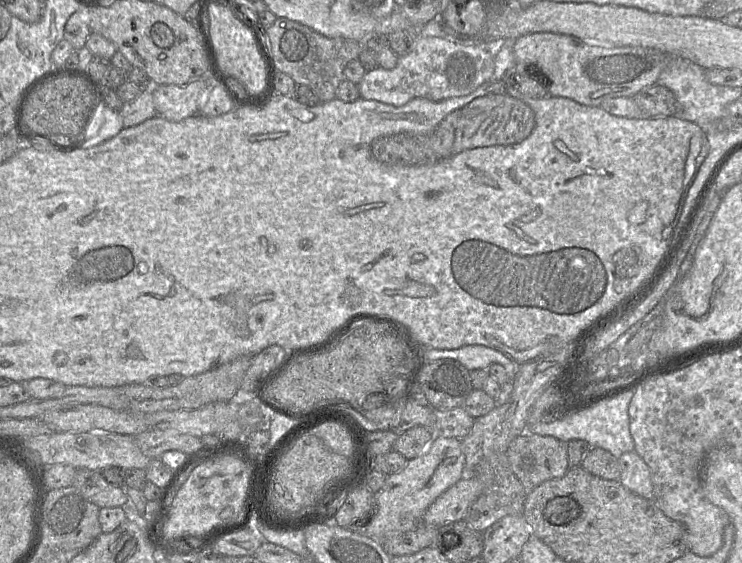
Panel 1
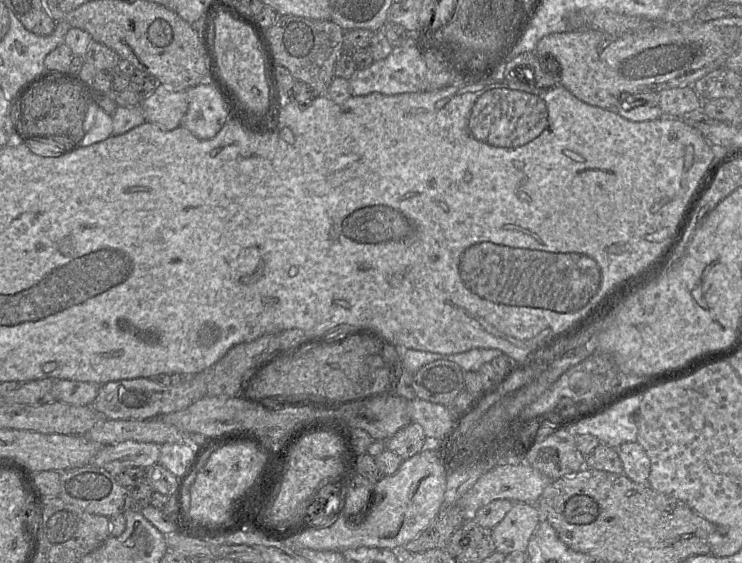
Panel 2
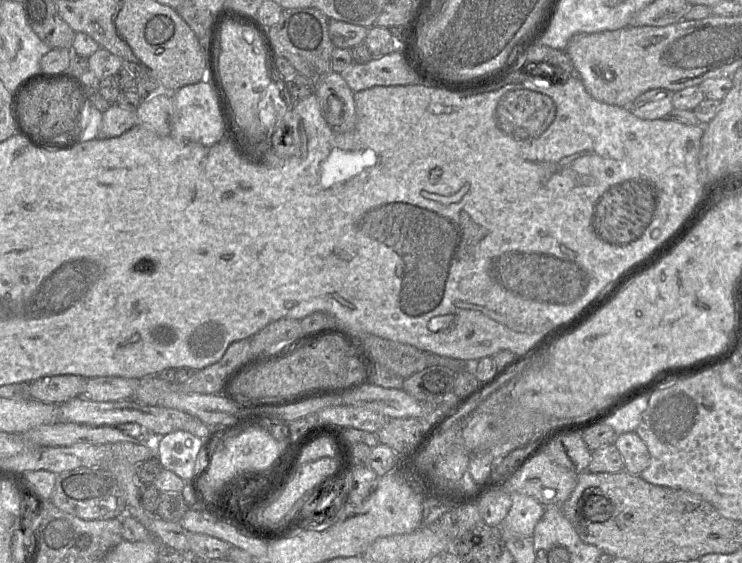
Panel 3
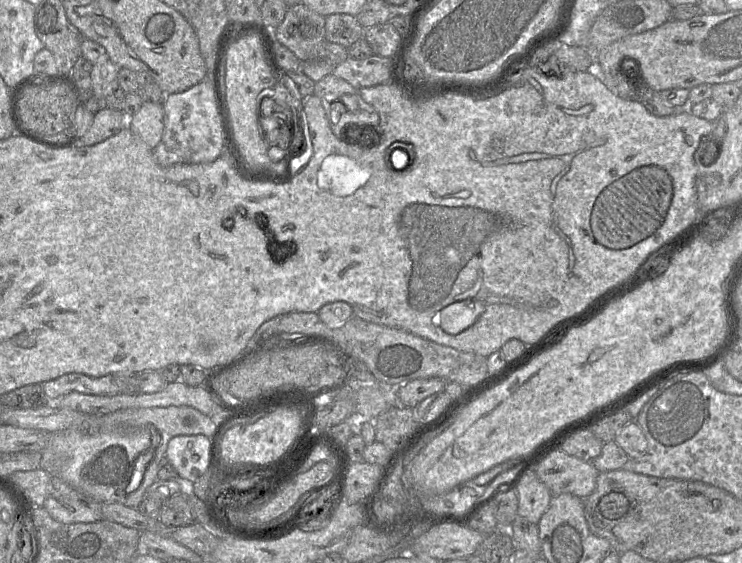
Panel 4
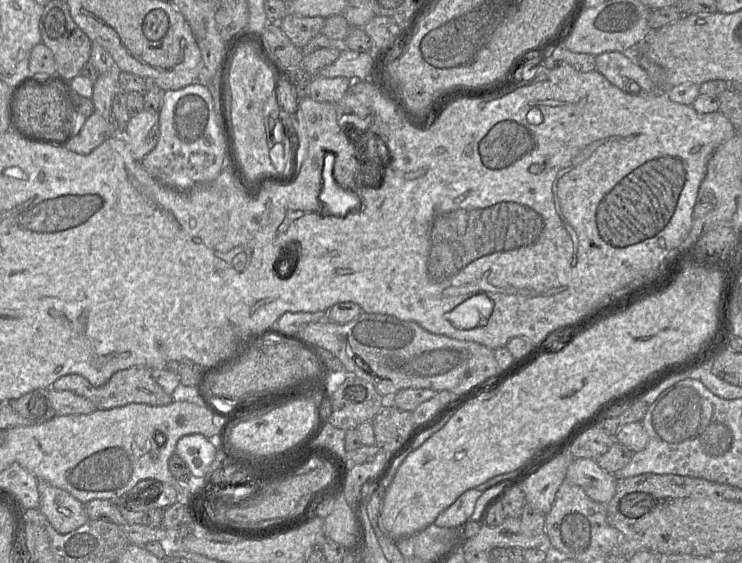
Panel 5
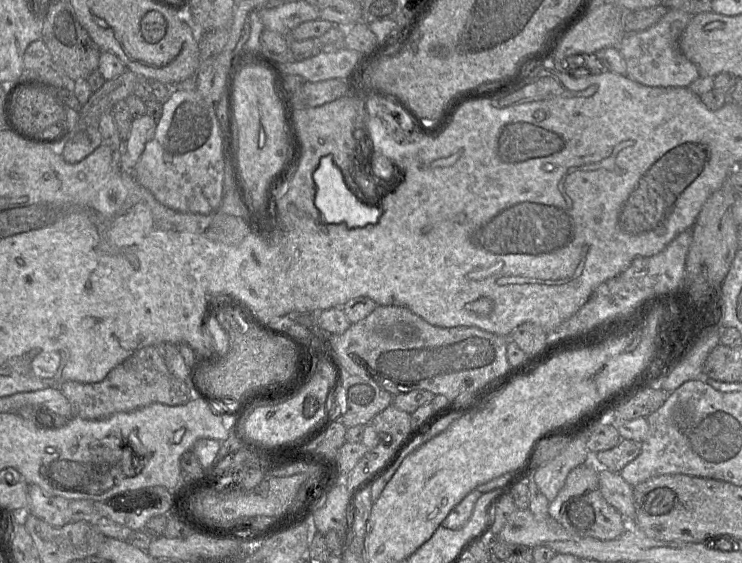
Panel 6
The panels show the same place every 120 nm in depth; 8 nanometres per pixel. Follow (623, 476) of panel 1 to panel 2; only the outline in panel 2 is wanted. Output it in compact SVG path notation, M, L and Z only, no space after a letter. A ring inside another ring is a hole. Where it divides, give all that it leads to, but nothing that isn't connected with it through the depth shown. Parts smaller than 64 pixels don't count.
M626 442L618 448L623 465L623 474L637 484L647 485L650 474L650 460L638 442Z

